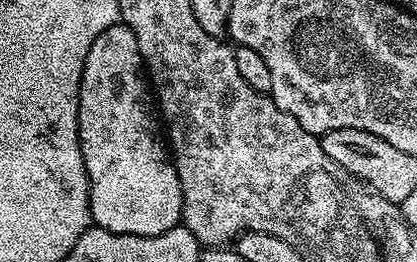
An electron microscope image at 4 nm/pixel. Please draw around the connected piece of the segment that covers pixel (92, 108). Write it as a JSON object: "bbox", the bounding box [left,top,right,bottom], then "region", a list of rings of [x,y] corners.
{"bbox":[79,21,183,235],"region":[[[120,21],[105,29],[105,33],[93,41],[93,49],[89,49],[89,57],[85,57],[79,86],[79,144],[89,183],[91,221],[94,226],[118,235],[164,235],[180,226],[183,217],[183,198],[175,164],[168,144],[161,138],[160,124],[157,119],[155,124],[151,116],[151,107],[153,111],[141,49],[137,49],[137,37],[133,37],[133,29]]]}

